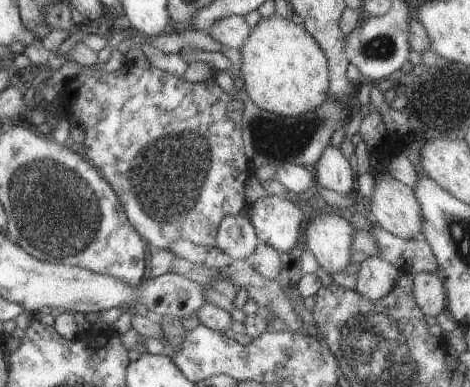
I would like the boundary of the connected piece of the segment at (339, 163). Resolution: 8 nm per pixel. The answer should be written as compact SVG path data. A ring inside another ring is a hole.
M328 144L322 150L313 169L316 184L327 190L346 195L353 191L356 175L348 161L342 156L340 148Z

